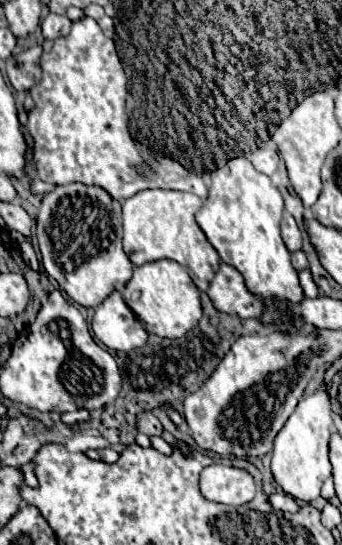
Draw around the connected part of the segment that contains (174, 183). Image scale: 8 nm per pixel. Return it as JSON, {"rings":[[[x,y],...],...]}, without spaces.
{"rings":[[[82,17],[72,23],[72,29],[66,37],[54,41],[54,47],[40,57],[42,79],[30,89],[34,99],[34,109],[28,113],[28,139],[32,149],[32,165],[44,183],[52,185],[66,185],[66,183],[84,183],[84,185],[98,185],[106,189],[116,201],[128,199],[142,189],[178,189],[198,195],[200,199],[208,197],[208,187],[204,185],[202,177],[192,175],[180,163],[154,155],[148,147],[136,143],[128,133],[128,117],[124,113],[126,101],[126,75],[122,63],[118,59],[116,47],[112,39],[104,37],[98,23],[90,17]]]}

